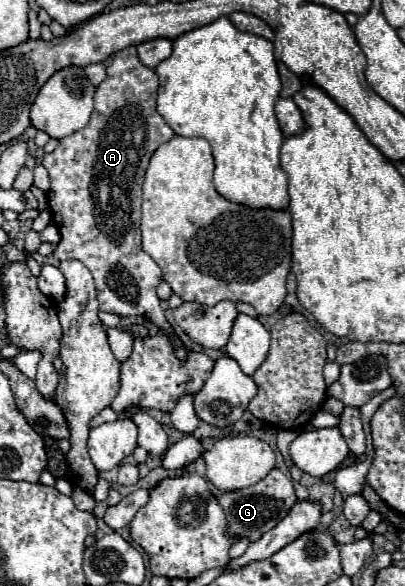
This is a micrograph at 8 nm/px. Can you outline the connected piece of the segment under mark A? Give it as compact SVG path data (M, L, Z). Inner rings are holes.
M133 45L125 47L117 51L111 59L113 61L107 65L107 77L95 91L95 109L91 113L89 123L83 129L71 133L69 137L63 137L59 141L59 147L53 153L47 153L43 157L43 165L51 175L51 189L47 191L49 211L51 211L53 225L61 233L61 241L53 255L59 261L77 259L91 271L95 279L101 311L119 313L121 317L129 317L129 315L145 317L147 321L155 323L161 333L169 337L177 359L187 361L187 349L179 339L179 335L175 333L175 329L171 327L171 323L165 319L161 301L155 293L157 285L161 283L161 269L147 253L143 253L141 231L139 231L141 187L143 187L145 169L149 165L153 151L161 143L173 139L175 133L157 113L159 77L153 69L141 63L141 59L137 57L137 49Z

